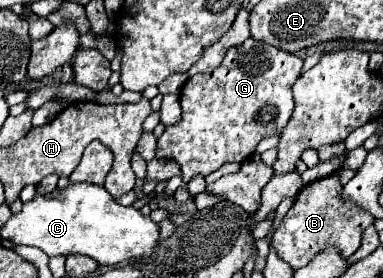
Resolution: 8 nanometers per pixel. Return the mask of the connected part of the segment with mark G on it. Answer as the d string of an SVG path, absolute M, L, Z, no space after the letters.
M248 38L244 44L230 48L210 76L196 74L184 84L180 92L182 122L168 126L156 148L156 158L172 158L182 168L184 184L174 194L178 202L190 198L186 184L194 174L208 176L226 162L244 162L262 138L284 130L294 110L290 84L300 74L302 60L298 56Z

